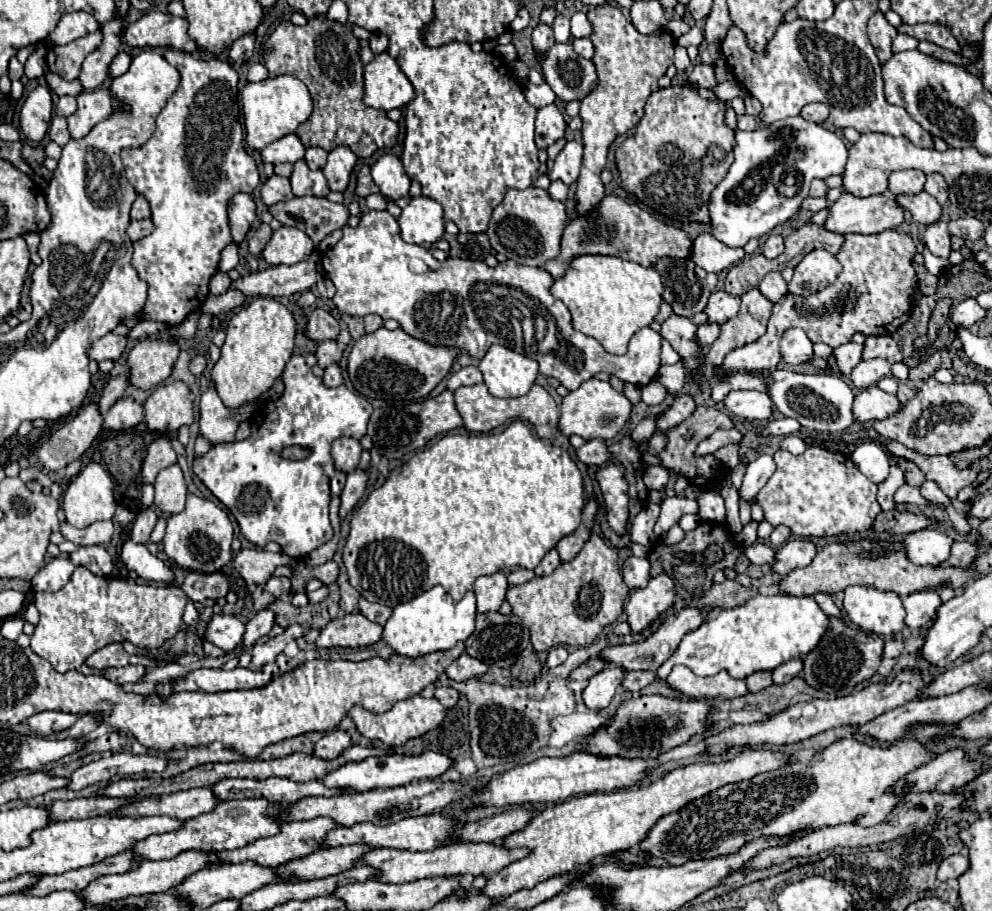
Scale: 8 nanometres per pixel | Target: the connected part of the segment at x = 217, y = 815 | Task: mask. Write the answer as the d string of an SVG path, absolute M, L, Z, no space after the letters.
M226 800L220 802L212 812L206 812L204 816L196 816L192 820L184 822L184 828L178 828L176 832L164 832L160 836L148 836L140 840L140 844L132 844L132 854L136 862L142 860L166 860L174 858L184 850L236 850L246 844L252 844L260 838L274 836L280 830L280 806L270 804L268 800Z

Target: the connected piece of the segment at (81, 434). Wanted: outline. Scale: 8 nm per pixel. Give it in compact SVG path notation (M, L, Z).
M88 404L80 408L80 412L64 424L60 430L52 434L48 442L44 442L36 456L48 472L56 472L70 462L78 460L94 442L98 432L102 430L102 414L98 412L96 404Z

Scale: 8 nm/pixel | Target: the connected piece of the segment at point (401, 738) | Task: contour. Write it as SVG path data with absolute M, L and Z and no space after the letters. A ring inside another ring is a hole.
M420 694L418 696L412 696L408 700L400 700L396 702L388 712L382 712L382 714L372 714L368 710L364 710L362 706L354 706L348 716L352 718L352 722L356 724L358 732L370 740L382 740L386 746L404 746L410 738L418 738L418 736L424 736L426 732L434 730L442 720L444 720L444 706L436 700L436 698L422 698Z

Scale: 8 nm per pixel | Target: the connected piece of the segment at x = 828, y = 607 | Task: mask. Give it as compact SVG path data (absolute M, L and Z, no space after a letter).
M816 594L814 598L816 598L818 606L820 606L828 616L834 616L834 618L840 618L840 620L844 618L844 616L842 616L842 612L840 612L840 608L832 602L832 598L830 598L828 594Z

